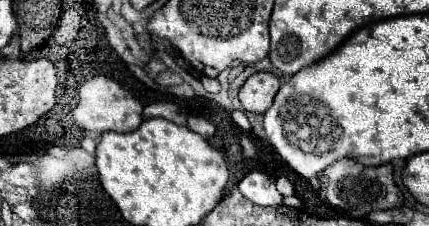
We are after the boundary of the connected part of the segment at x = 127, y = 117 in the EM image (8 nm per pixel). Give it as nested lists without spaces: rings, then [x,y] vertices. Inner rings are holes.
[[[97,75],[97,77],[85,81],[79,87],[79,103],[71,111],[71,117],[73,117],[75,125],[81,127],[85,133],[101,135],[101,133],[107,133],[107,131],[117,131],[117,133],[135,131],[143,123],[141,113],[143,113],[143,105],[129,89],[121,87],[115,79]],[[119,115],[121,115],[121,121],[119,121]]]

